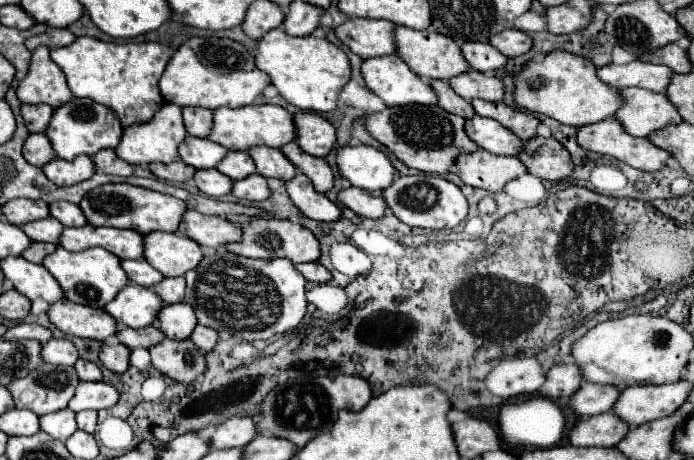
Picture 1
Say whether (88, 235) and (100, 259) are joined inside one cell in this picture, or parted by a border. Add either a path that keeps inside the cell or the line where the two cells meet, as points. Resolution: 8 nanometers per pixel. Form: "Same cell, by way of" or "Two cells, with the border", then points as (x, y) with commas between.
Two cells, with the border (58, 246), (71, 252), (89, 249), (90, 247), (101, 247), (121, 260)

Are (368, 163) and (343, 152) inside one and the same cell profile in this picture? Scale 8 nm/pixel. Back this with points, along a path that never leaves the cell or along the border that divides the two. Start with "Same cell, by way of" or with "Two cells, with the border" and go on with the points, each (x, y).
Same cell, by way of (356, 163)

